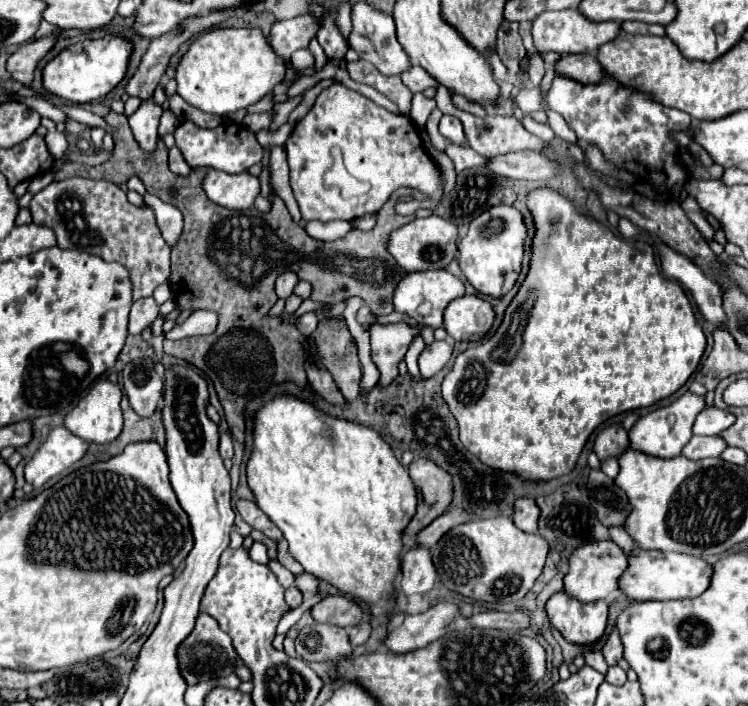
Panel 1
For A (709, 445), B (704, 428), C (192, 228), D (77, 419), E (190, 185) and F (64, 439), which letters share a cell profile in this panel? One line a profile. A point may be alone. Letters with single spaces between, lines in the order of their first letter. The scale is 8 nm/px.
A
B
C E
D
F

